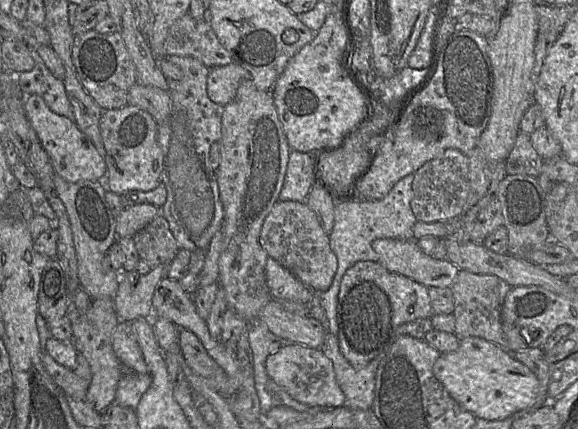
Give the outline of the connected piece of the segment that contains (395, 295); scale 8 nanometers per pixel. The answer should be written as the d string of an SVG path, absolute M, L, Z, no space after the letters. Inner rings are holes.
M356 262L345 271L337 297L336 336L340 351L353 367L361 368L388 351L399 326L433 315L426 286L388 270L380 262Z

